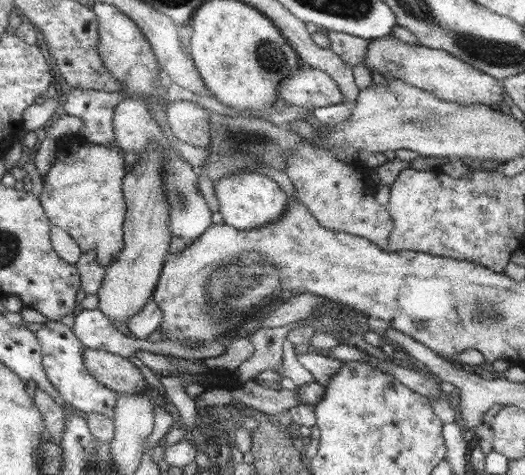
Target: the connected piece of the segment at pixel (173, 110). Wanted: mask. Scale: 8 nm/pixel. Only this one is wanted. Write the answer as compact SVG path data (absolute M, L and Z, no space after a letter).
M187 100L170 102L167 120L171 132L180 141L197 148L204 148L210 144L210 116L198 104Z

